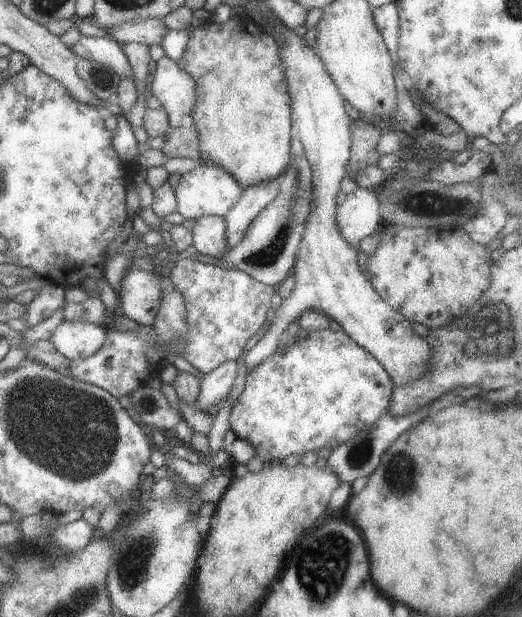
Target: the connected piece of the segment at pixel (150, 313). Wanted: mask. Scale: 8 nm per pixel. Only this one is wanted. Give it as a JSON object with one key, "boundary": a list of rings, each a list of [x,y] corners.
{"boundary":[[[130,267],[121,280],[117,294],[117,312],[123,312],[137,324],[152,324],[161,300],[161,286],[155,271]]]}

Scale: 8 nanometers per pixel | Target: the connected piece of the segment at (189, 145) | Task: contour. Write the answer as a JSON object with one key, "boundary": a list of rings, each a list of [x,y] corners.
{"boundary":[[[193,126],[170,128],[163,136],[160,150],[167,158],[202,158]]]}

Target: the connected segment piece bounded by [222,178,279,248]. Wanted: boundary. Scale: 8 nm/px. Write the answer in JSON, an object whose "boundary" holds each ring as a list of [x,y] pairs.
{"boundary":[[[277,178],[265,184],[257,186],[247,186],[243,196],[225,212],[222,216],[225,224],[225,246],[232,248],[241,242],[241,237],[245,236],[245,231],[249,228],[249,223],[277,196],[279,184]]]}

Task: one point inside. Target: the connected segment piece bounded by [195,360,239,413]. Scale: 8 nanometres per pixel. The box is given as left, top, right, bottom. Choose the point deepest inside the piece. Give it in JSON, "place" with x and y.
{"place":[216,383]}

